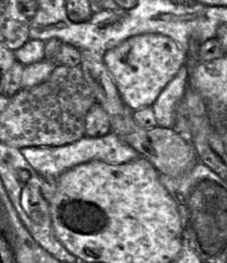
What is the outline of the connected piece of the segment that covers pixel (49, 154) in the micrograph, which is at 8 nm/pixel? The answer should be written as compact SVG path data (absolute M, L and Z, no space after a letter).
M112 131L102 137L83 136L81 139L63 146L24 147L20 151L39 175L52 175L56 178L77 165L93 160L117 165L141 157L138 151Z

